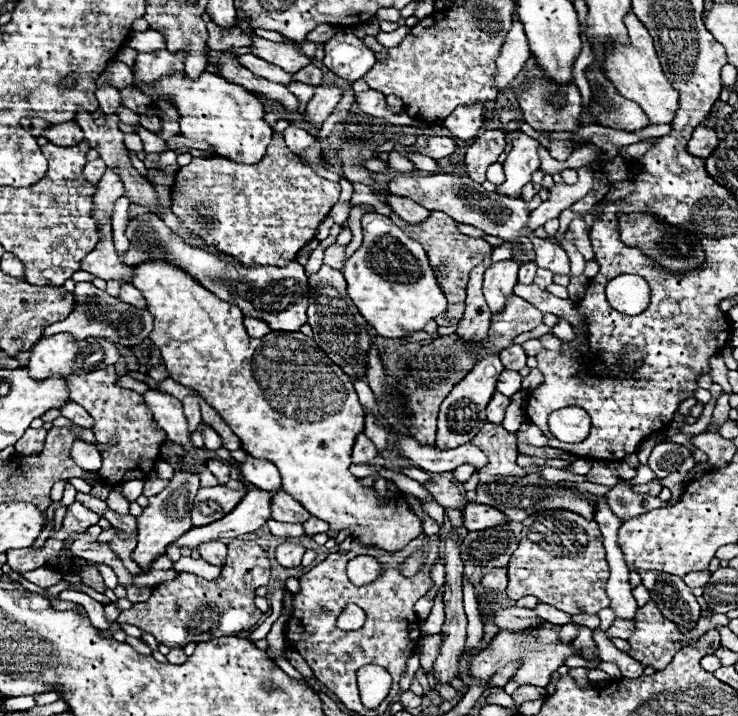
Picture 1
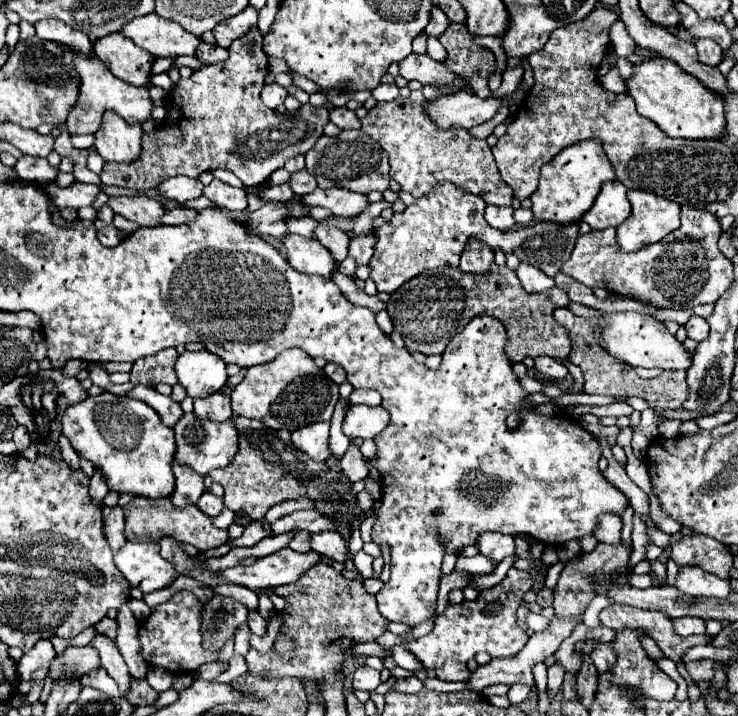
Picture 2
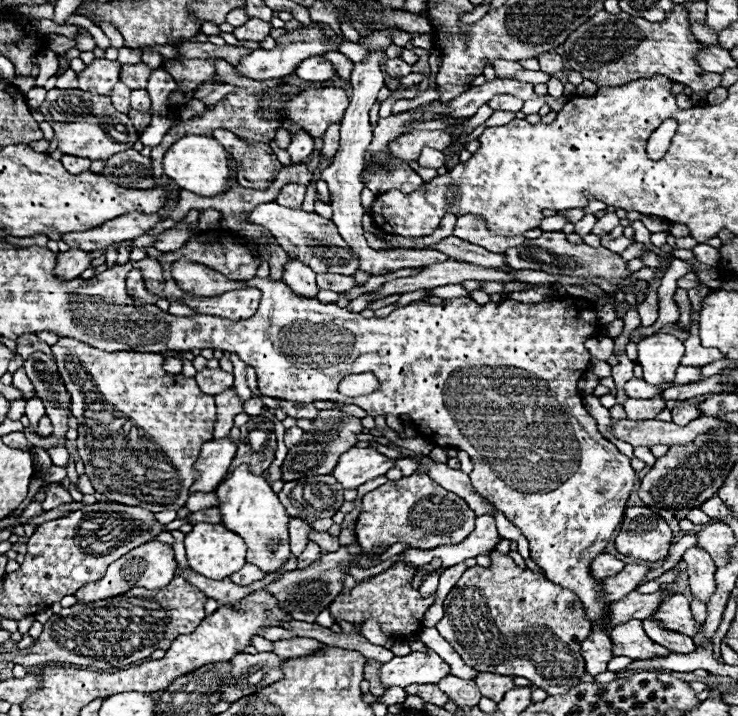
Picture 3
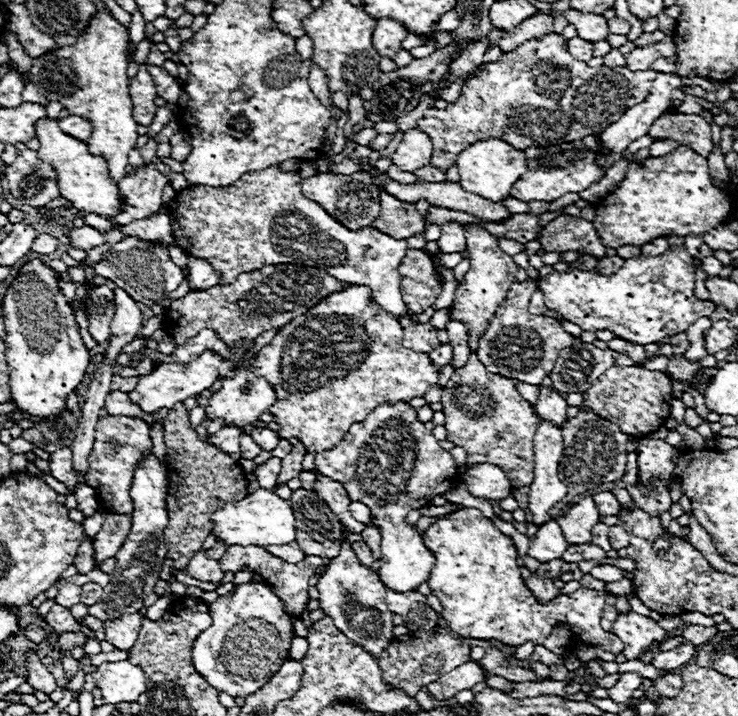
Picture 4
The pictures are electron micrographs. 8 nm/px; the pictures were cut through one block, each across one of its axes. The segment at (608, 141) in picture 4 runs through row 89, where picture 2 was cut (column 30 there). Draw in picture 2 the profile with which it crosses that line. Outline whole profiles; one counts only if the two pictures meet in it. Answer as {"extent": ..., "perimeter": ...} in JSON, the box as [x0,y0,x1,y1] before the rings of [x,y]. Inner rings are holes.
{"extent":[18,640,56,682],"perimeter":[[[50,640],[36,642],[36,646],[28,654],[24,654],[18,662],[20,682],[28,682],[32,672],[36,672],[36,670],[50,670],[54,656],[56,656],[56,652],[54,652],[54,646]]]}

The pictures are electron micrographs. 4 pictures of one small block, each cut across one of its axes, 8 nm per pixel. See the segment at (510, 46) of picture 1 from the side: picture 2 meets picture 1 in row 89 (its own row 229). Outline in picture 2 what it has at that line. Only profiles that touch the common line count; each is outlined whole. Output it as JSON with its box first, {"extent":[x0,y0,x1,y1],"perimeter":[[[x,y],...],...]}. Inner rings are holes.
{"extent":[484,206,516,232],"perimeter":[[[486,206],[486,214],[484,214],[484,218],[486,218],[486,222],[488,222],[492,228],[506,232],[506,230],[510,230],[510,228],[516,224],[512,212],[514,212],[514,210],[512,210],[510,206],[508,206],[508,208]]]}

